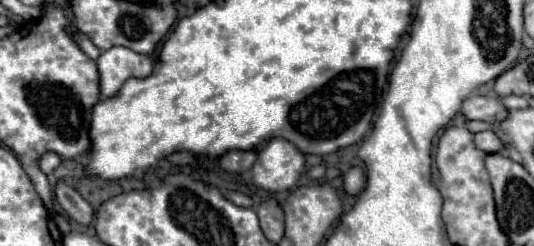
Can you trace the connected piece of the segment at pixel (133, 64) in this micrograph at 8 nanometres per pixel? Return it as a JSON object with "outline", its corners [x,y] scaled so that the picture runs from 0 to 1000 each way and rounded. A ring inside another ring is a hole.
{"outline":[[[215,187],[185,228],[182,276],[189,301],[189,390],[208,398],[223,374],[234,325],[275,317],[287,285],[287,252],[279,228],[257,220],[230,187]]]}

